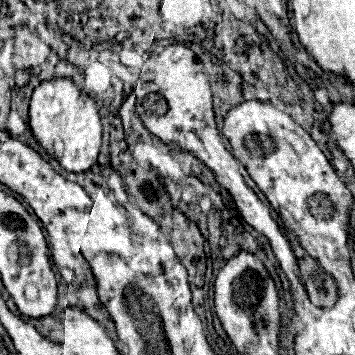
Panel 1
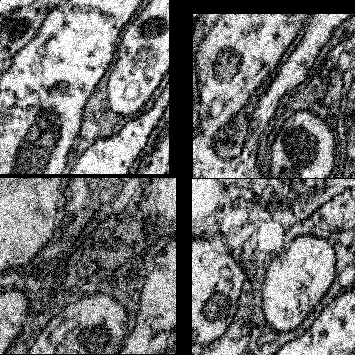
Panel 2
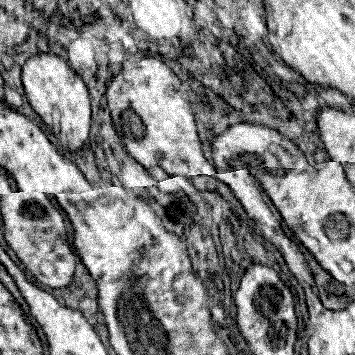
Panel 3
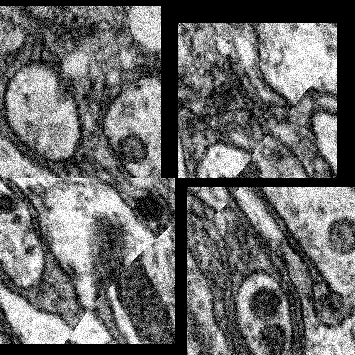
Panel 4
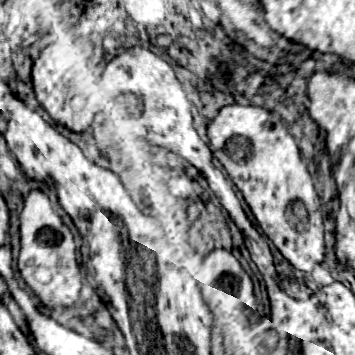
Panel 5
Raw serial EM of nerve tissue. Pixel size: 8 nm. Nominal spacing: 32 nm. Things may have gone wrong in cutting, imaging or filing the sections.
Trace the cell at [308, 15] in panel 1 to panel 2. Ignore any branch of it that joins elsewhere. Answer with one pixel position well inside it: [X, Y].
[10, 212]

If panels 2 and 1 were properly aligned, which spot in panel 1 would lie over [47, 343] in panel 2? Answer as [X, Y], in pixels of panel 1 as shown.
[309, 154]

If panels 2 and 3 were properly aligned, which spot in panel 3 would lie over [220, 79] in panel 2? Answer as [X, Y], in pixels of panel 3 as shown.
[342, 241]

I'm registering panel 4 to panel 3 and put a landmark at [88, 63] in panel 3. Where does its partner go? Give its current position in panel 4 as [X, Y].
[81, 81]

